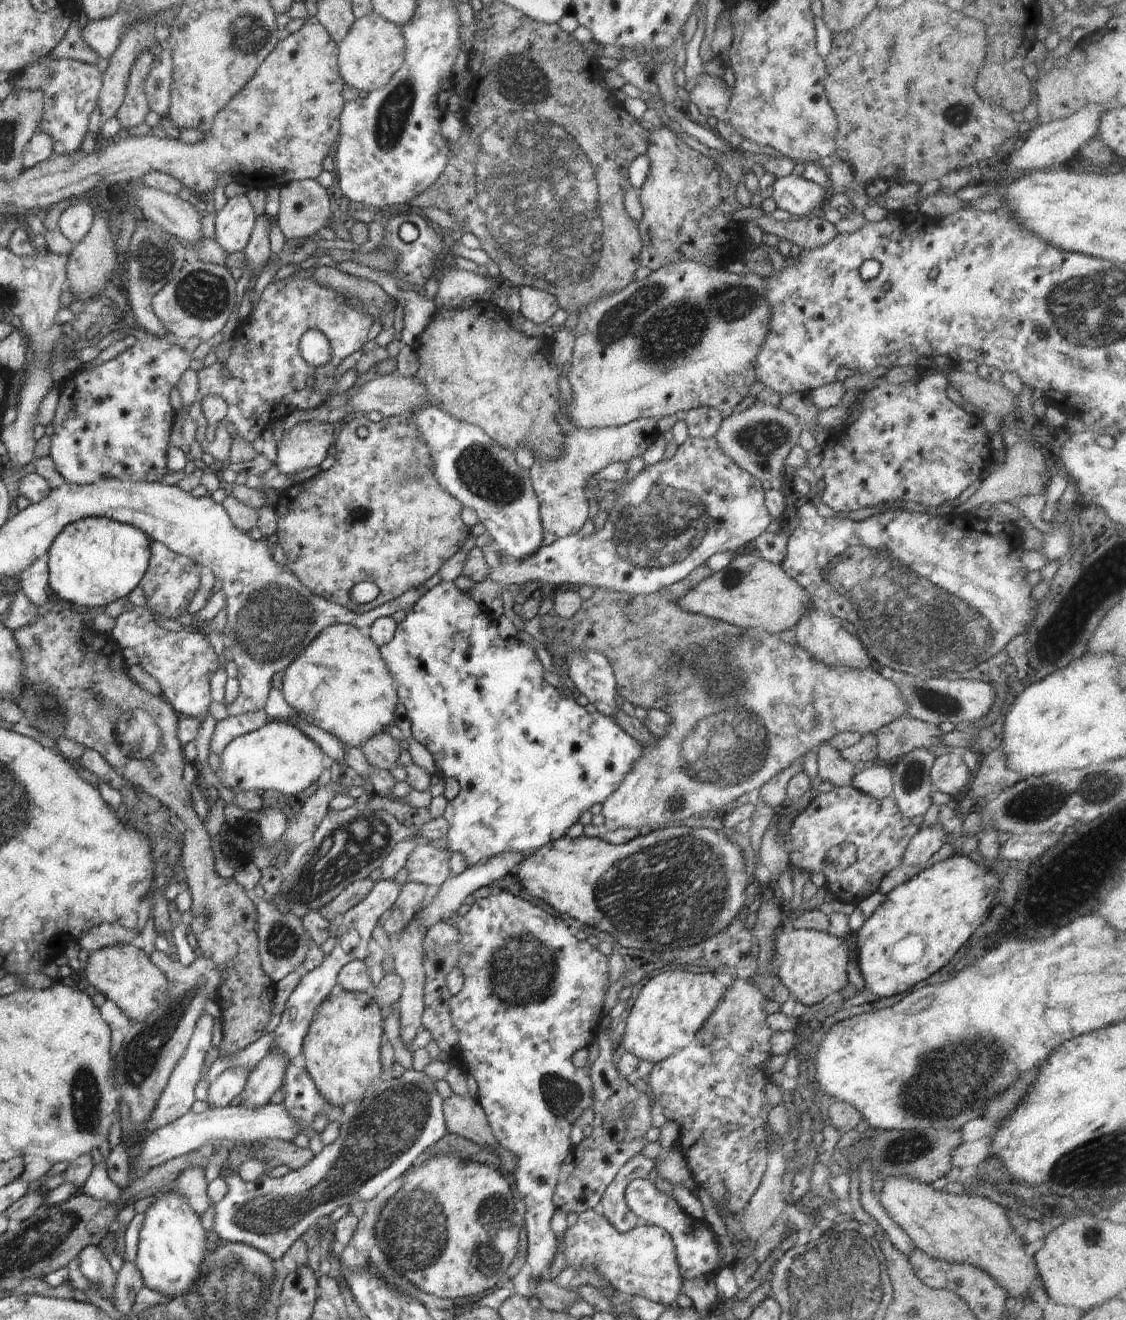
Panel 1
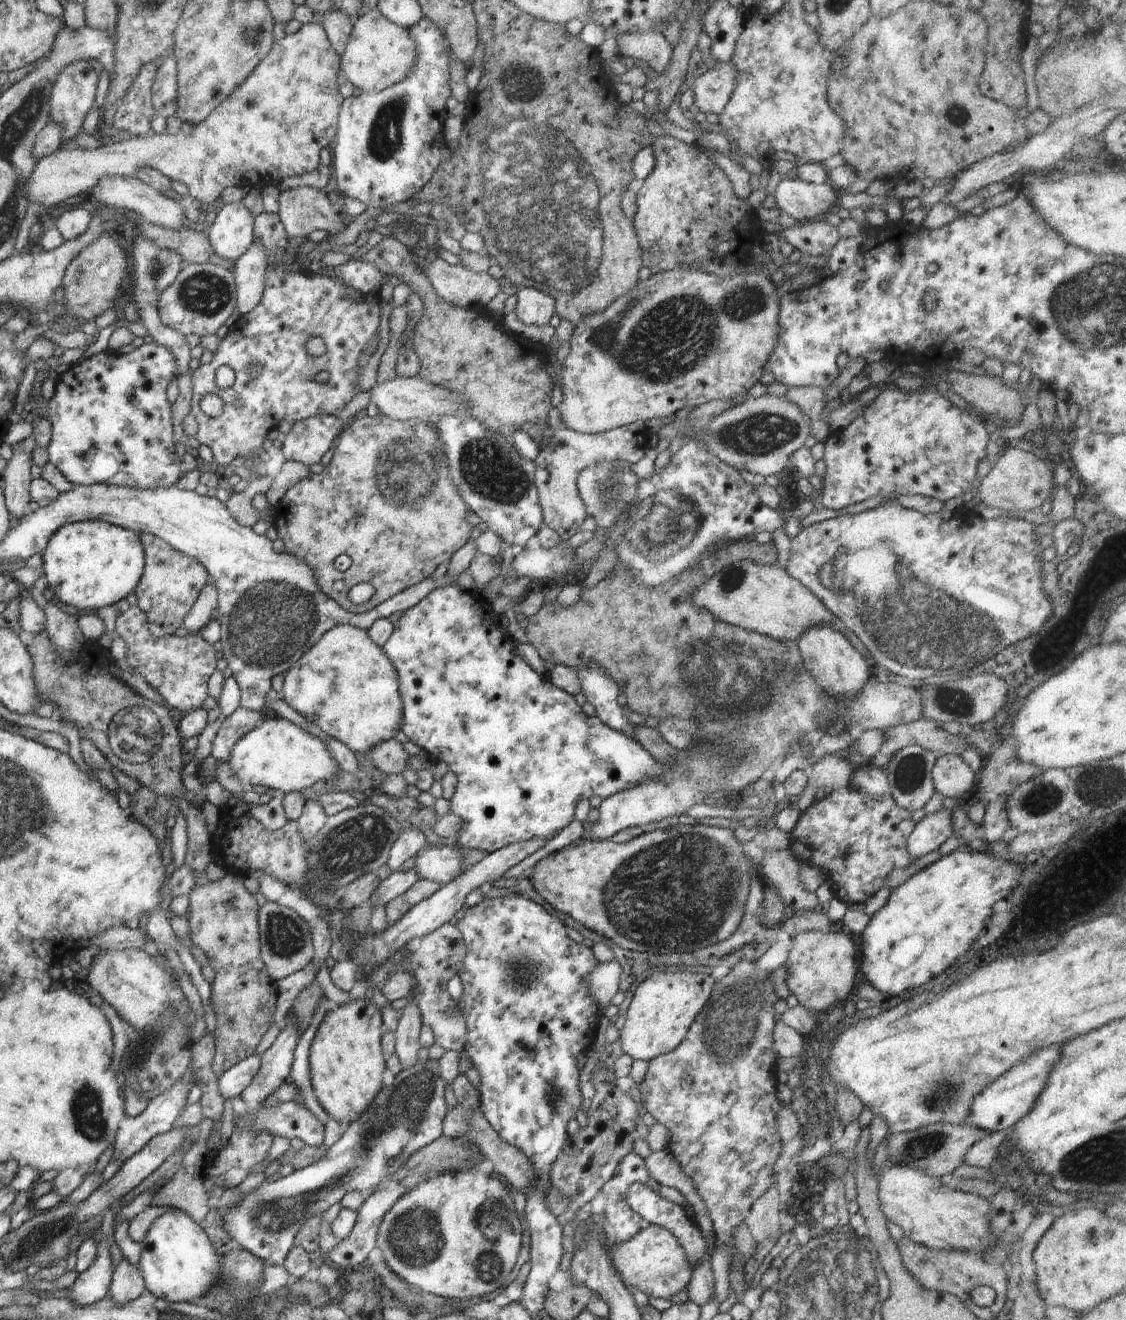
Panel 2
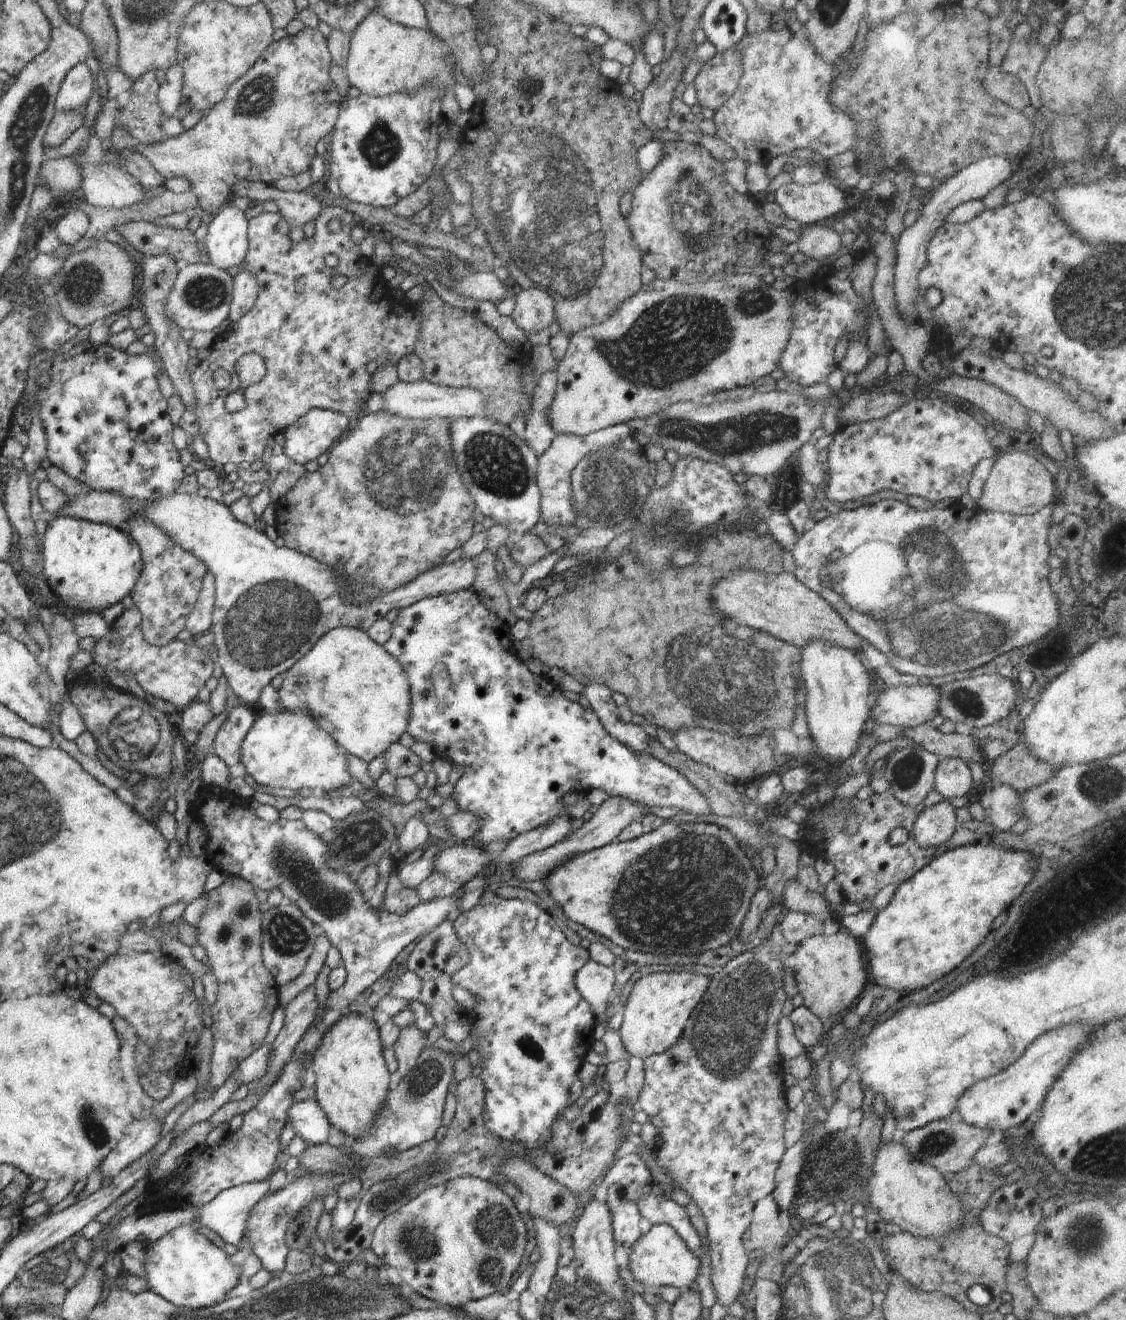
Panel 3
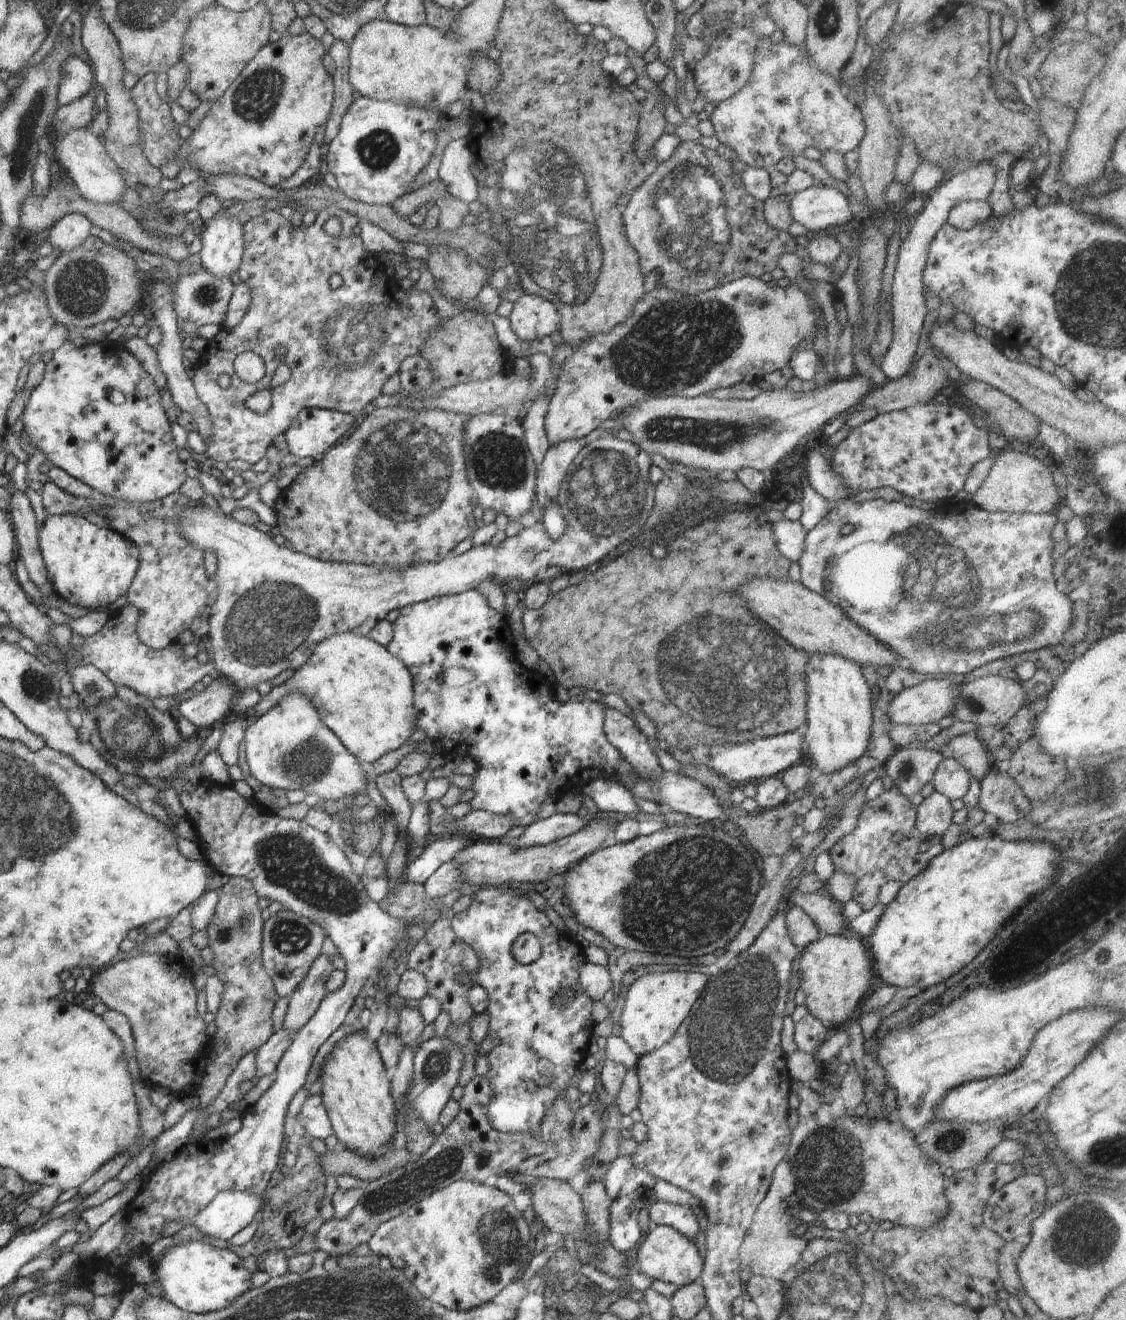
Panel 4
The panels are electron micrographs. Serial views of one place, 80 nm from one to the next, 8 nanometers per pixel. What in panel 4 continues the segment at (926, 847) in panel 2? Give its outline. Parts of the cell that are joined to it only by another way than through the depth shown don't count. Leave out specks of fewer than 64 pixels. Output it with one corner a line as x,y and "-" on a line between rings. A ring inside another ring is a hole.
936,790
916,808
916,828
927,837
934,835
942,837
952,823
955,811
951,800

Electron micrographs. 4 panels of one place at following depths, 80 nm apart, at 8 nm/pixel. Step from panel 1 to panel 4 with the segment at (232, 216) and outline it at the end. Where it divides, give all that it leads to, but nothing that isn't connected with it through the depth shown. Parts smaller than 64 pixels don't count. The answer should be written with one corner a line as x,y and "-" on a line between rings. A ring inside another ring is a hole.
220,212
199,230
202,270
221,279
230,279
231,274
240,268
243,257
243,226
236,217
225,217

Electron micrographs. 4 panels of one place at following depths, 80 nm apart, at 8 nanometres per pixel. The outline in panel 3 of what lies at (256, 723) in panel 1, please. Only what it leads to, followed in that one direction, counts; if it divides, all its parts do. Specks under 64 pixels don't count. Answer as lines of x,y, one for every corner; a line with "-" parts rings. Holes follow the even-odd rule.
237,705
228,714
215,734
213,753
229,767
240,762
240,748
252,728
256,716
245,705

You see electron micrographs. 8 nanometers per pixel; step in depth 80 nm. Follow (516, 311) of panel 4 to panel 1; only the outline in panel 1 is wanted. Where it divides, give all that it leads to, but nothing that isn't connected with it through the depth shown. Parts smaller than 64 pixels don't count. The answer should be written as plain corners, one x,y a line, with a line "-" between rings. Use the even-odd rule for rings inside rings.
520,287
517,294
521,302
519,313
536,324
550,322
554,312
559,309
556,297
542,289

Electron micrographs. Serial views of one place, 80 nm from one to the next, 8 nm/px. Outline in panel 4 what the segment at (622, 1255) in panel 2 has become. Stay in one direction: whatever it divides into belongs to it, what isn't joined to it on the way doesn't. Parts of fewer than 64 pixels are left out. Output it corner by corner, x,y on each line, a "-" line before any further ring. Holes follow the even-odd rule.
656,1225
637,1251
634,1270
648,1275
652,1280
663,1280
681,1287
695,1283
700,1278
703,1266
703,1258
700,1257
695,1241
688,1240
687,1236
670,1225

